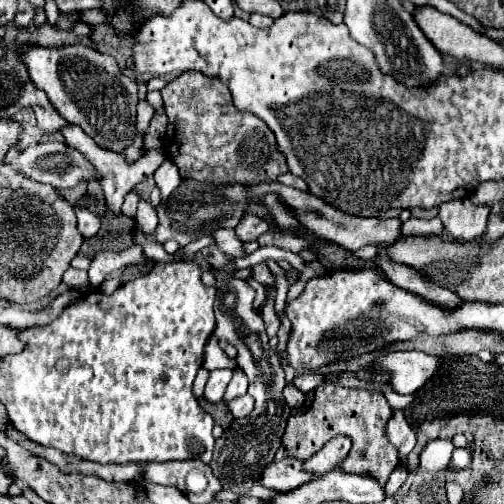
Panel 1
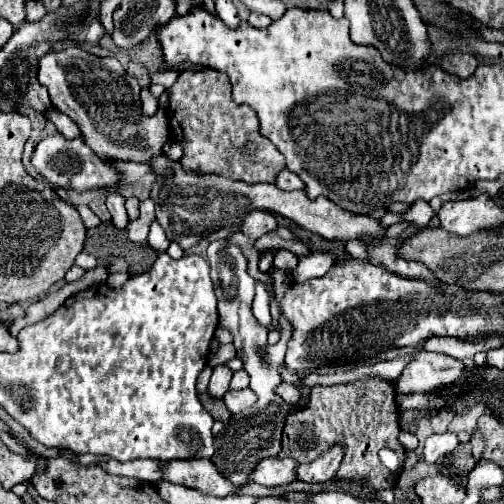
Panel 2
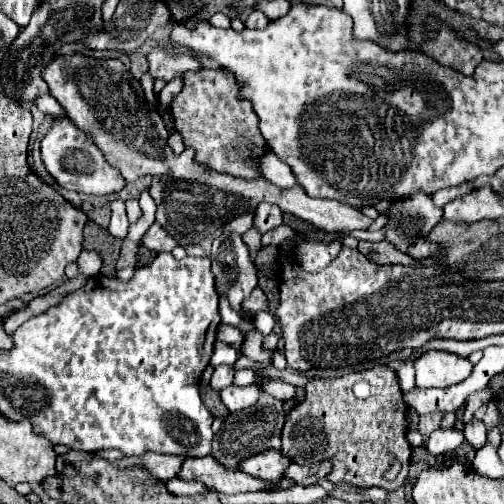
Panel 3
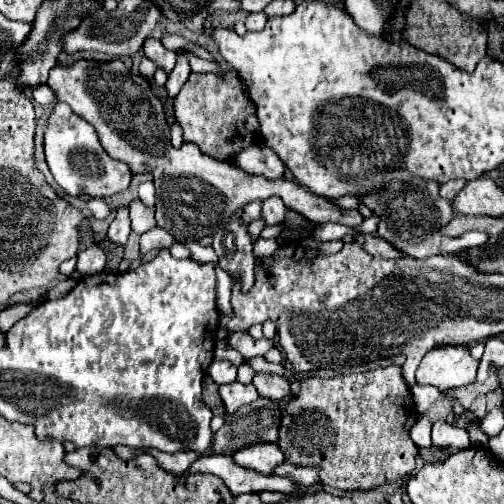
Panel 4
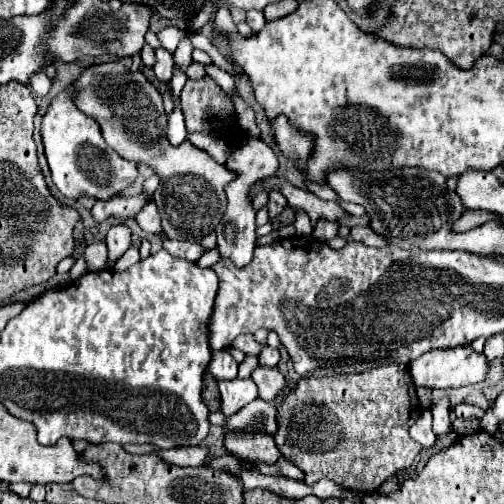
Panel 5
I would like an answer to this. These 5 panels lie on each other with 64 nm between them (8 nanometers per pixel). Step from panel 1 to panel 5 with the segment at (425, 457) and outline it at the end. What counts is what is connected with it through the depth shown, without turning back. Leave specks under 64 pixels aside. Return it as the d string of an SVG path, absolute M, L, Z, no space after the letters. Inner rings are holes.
M442 396L434 404L432 416L434 416L434 434L436 436L442 436L452 430L452 426L450 426L450 398L448 396Z

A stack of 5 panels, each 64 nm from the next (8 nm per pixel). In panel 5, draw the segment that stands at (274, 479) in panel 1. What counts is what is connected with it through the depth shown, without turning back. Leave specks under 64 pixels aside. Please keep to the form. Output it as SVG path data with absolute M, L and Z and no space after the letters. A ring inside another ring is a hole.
M226 432L222 440L226 450L240 460L274 464L282 456L274 444L274 438L266 432Z

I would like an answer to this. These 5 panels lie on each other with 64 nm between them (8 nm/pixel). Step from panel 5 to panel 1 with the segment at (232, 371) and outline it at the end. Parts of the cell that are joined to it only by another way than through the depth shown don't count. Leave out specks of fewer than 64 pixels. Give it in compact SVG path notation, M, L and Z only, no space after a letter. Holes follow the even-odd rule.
M212 370L210 378L206 382L206 390L204 390L204 398L208 402L220 402L224 396L224 390L228 386L232 378L232 370Z

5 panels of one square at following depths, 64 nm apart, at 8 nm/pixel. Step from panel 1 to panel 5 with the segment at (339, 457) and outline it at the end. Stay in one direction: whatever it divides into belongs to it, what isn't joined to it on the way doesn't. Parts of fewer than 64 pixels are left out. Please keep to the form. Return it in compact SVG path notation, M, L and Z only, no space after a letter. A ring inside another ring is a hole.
M280 458L276 464L268 466L268 464L248 464L248 460L242 460L242 466L244 468L252 468L260 474L280 474L280 476L288 476L288 478L294 478L294 480L304 480L304 474L298 466L294 466L292 462L288 462L286 458Z

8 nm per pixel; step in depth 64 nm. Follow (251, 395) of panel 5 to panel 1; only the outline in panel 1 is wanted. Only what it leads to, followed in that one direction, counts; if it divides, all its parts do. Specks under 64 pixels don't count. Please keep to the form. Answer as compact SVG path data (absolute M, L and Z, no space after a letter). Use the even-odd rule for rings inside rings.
M244 394L244 396L234 398L234 400L228 404L228 408L230 408L230 412L232 412L236 418L248 416L248 414L252 412L252 408L254 408L254 400L252 400L252 396Z

